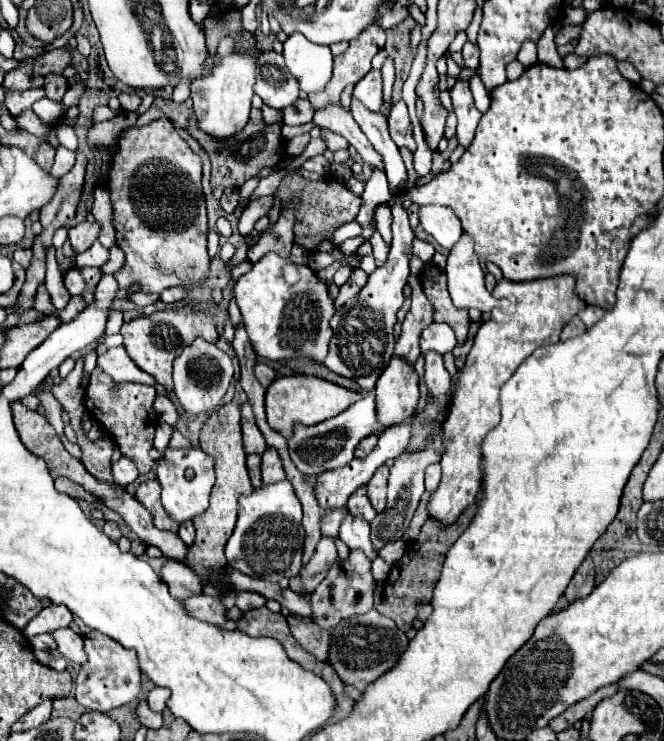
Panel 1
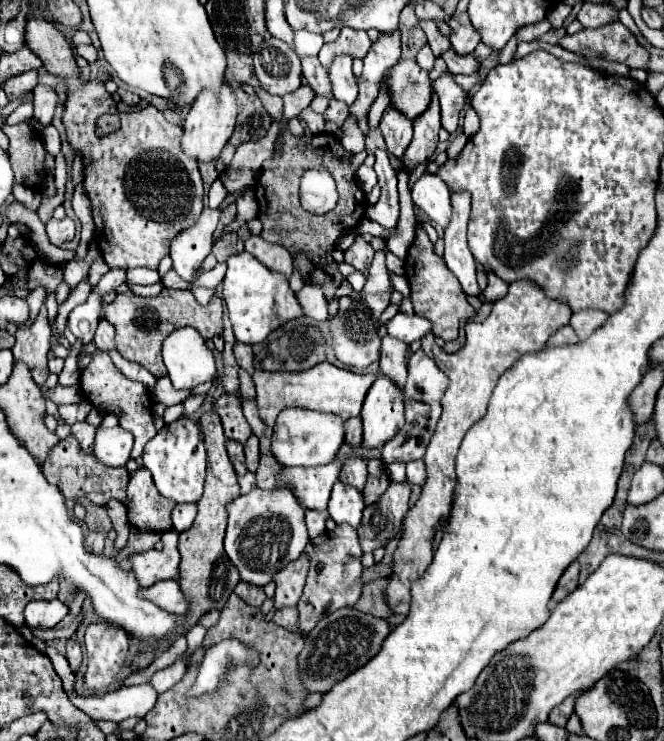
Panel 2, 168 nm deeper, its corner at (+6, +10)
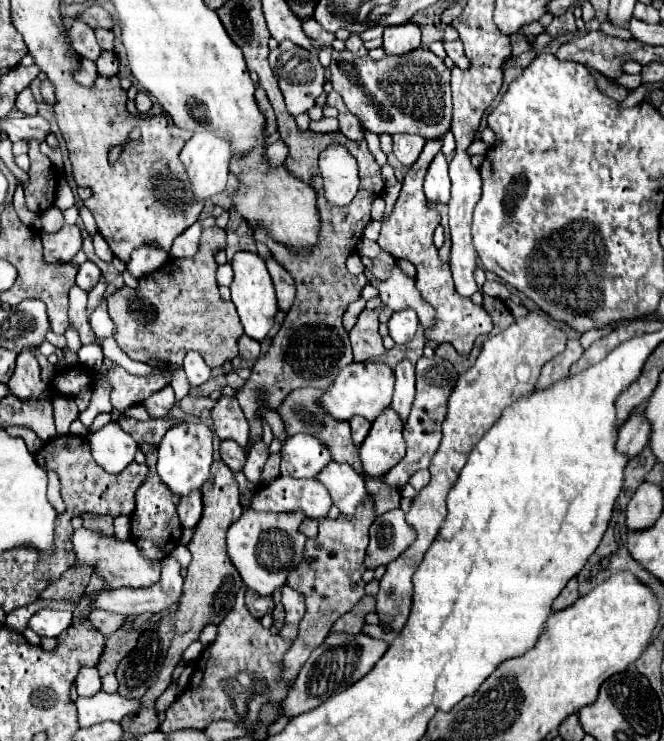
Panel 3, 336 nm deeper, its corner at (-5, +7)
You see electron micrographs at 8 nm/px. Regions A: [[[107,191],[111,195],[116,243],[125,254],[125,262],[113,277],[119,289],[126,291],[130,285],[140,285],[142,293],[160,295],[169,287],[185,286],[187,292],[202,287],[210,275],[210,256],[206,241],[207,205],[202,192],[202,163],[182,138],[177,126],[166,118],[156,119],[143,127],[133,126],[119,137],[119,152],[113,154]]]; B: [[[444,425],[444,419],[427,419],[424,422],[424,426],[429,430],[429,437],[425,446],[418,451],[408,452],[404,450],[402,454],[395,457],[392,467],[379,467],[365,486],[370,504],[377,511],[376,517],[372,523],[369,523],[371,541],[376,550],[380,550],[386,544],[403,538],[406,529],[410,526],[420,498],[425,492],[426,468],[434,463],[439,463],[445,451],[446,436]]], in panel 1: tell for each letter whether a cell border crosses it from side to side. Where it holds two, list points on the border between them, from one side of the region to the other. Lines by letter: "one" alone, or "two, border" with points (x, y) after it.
A: one
B: two, border (389, 468), (386, 482), (386, 503), (377, 514)

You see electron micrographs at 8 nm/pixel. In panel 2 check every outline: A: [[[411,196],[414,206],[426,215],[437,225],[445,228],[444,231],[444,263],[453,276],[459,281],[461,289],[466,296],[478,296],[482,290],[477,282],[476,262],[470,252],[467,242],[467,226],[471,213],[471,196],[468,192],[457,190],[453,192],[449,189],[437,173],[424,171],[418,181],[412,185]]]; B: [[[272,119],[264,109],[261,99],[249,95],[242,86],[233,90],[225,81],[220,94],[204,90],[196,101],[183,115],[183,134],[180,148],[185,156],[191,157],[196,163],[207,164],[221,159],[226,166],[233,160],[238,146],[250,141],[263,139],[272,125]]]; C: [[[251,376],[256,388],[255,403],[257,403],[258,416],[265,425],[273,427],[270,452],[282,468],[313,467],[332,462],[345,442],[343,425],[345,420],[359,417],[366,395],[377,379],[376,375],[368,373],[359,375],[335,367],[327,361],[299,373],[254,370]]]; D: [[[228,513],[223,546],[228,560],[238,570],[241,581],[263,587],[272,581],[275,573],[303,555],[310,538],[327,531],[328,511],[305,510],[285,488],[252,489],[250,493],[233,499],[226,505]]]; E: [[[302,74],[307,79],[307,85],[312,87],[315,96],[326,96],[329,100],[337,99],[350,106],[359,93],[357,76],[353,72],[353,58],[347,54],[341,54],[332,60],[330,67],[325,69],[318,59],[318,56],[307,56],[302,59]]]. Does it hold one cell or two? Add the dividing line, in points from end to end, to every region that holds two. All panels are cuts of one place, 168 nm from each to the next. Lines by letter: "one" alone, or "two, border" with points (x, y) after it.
A: two, border (452, 191), (450, 193), (451, 215), (445, 228)
B: two, border (235, 90), (237, 113), (234, 128), (232, 134), (221, 148), (219, 158)
C: two, border (345, 419), (331, 413), (289, 407), (277, 416), (273, 426)
D: two, border (305, 510), (304, 523), (307, 534), (310, 537)
E: two, border (327, 70), (327, 79), (333, 97)

